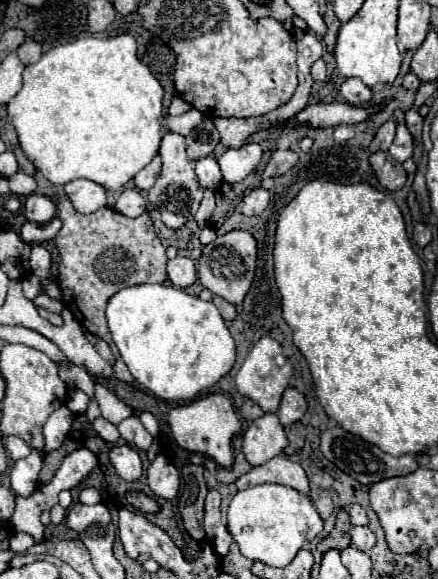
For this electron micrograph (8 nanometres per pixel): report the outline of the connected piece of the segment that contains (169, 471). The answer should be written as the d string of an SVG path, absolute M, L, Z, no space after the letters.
M158 455L150 469L148 469L148 487L156 497L162 499L174 499L180 489L180 475L176 467L164 457Z

